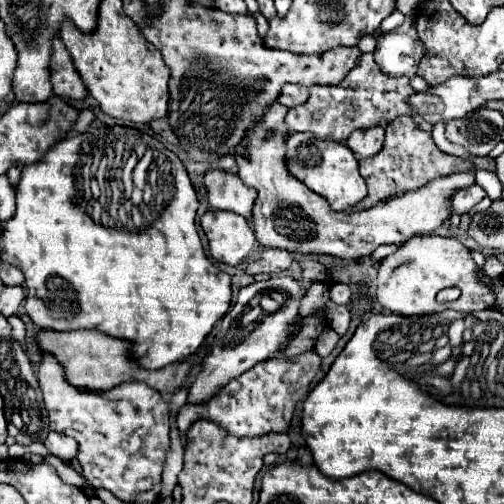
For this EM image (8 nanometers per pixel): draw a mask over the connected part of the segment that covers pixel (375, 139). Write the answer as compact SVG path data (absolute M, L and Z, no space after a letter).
M373 126L373 128L367 128L367 130L355 130L349 136L347 146L361 160L361 158L375 156L383 148L383 140L385 140L383 126Z

